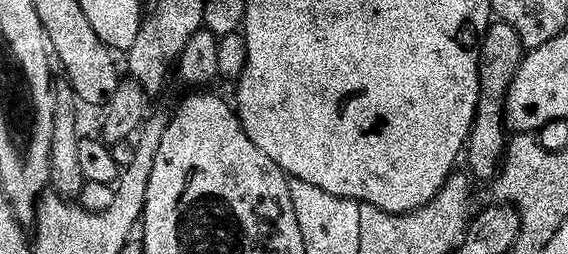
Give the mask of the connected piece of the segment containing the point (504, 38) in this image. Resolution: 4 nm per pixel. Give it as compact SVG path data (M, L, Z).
M499 21L493 22L480 40L480 100L476 106L476 120L466 148L466 163L468 159L469 167L467 170L473 180L488 178L491 180L501 170L502 160L510 142L510 135L506 130L504 106L508 100L510 85L518 73L525 54L518 33L514 33L510 25Z

